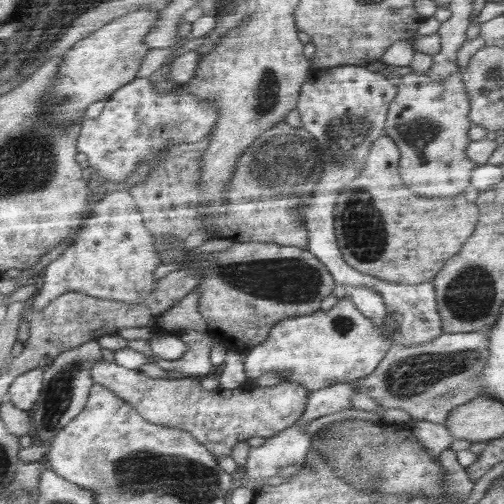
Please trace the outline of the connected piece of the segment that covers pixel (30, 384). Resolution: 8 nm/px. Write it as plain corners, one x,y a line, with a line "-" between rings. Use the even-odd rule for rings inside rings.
43,367
34,368
18,376
10,385
10,402
25,411
31,411
36,405
38,396
41,393
43,382

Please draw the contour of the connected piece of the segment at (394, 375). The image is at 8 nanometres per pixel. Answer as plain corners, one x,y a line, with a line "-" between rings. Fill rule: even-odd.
482,331
458,334
443,332
434,341
418,346
402,346
401,341
395,340
385,354
384,360
380,362
372,374
359,381
350,380
348,382
347,380
343,383
352,383
356,388
359,387
359,392
373,398
374,402
382,407
398,408
399,410
408,411
414,421
425,421
444,425
449,420
449,414
457,406
481,394
484,386
480,385
480,383
470,382
470,380
481,374
481,370
484,368
489,356
488,337

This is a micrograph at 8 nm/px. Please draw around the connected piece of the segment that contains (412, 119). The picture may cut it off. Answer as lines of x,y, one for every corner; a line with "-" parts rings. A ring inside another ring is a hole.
408,73
400,77
400,84
396,87
398,93
389,109
384,134
390,136
399,149
397,170
402,183
420,197
456,199
463,196
470,188
473,171
479,164
466,157
466,150
471,144
468,134
474,124
468,119
470,97
464,89
461,75
450,74
442,82
432,82
425,73

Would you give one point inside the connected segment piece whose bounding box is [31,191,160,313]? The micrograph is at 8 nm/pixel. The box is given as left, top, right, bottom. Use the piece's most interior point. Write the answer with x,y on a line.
112,258

